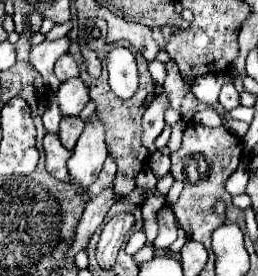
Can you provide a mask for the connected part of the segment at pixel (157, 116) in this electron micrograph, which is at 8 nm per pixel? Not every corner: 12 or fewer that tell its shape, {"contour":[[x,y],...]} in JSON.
{"contour":[[162,92],[142,116],[142,144],[154,154],[154,140],[164,130],[164,114],[170,108]]}

